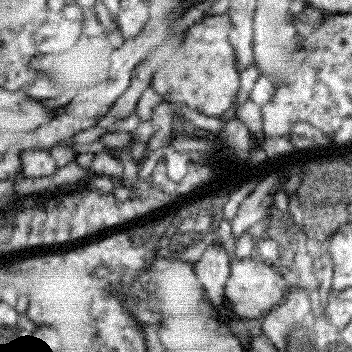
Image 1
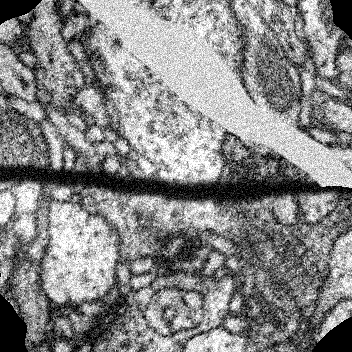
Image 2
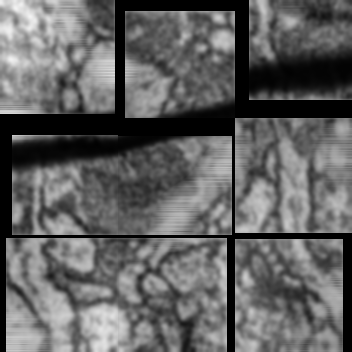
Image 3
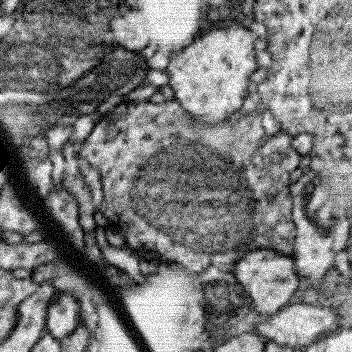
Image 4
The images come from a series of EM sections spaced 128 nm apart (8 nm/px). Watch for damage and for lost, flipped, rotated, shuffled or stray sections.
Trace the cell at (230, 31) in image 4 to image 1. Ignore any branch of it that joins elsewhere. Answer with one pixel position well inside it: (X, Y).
(204, 70)

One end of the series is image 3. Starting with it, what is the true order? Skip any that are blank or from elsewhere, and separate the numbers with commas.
3, 4, 2, 1

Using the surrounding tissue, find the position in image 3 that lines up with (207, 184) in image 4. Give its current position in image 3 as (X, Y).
(116, 170)

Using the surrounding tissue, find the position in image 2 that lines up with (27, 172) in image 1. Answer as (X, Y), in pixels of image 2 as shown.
(80, 83)

